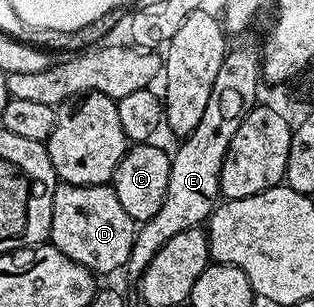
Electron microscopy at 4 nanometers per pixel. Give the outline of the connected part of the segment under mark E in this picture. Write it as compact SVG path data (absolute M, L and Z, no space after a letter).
M241 44L238 48L230 47L223 58L223 66L219 66L219 74L215 78L215 86L211 86L211 95L203 113L203 119L190 136L184 137L181 144L171 156L169 177L167 178L167 194L163 198L163 206L159 206L159 214L144 221L136 229L127 272L133 278L140 277L146 266L183 230L202 227L208 221L213 209L222 199L221 171L223 158L227 158L227 146L231 146L231 138L235 138L235 130L243 122L245 115L258 107L257 91L263 85L261 74L261 54L249 44Z

